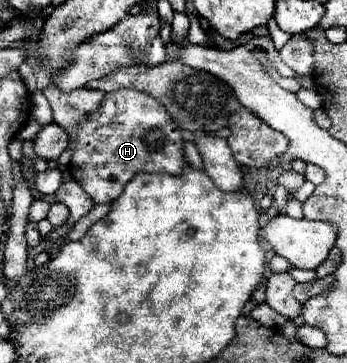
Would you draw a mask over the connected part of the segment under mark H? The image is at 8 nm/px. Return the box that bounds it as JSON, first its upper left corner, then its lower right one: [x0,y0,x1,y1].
[69,90,183,204]

